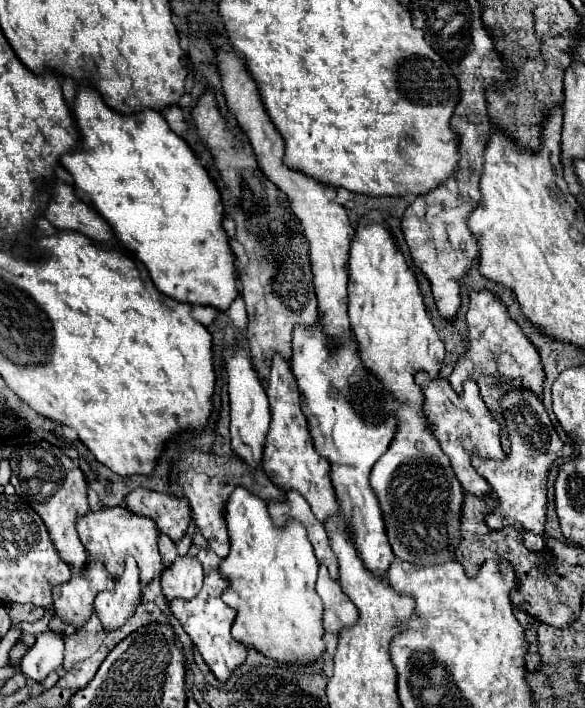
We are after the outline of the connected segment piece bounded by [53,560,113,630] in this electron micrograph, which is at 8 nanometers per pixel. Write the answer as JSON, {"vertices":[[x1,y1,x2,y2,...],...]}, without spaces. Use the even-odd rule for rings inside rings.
{"vertices":[[91,560,87,564,85,576,73,576,67,584,57,586,53,590,53,608,55,614,73,624,75,630,81,630,93,614,93,600,99,592,111,590,113,580,107,574,105,566,99,560]]}

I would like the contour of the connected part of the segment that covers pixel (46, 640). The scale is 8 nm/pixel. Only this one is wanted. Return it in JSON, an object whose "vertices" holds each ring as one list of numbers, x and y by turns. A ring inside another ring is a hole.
{"vertices":[[43,632,21,662,21,672,35,682,47,678,51,670,61,668,63,662,63,638,57,632]]}

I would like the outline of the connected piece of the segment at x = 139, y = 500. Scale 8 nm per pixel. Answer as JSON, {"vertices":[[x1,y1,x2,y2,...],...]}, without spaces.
{"vertices":[[139,488,133,490,125,498,125,502,133,514,151,518,157,524,157,528,163,534,167,534,173,542,185,536,187,526,191,522,191,510,183,498]]}

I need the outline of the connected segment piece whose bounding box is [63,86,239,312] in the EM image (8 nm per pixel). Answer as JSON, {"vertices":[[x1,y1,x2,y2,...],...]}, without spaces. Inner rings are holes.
{"vertices":[[79,86,77,90,77,96,75,96,75,104,73,104,73,114,75,114,75,120,77,120,77,126,79,126,79,132,81,132,81,144,75,152,63,156,63,168,75,178,75,192,77,196,87,202,95,212,99,212,109,224,111,228,115,230,117,238,127,246,127,250,131,250,135,254,137,260,141,260,149,274,151,274,151,280,155,282,155,286,167,294,169,298,175,298,179,302,185,302,185,304,191,304,191,306,211,306,211,308,217,308,221,312,225,312,231,302,239,296,239,290,237,290,237,270,235,270,235,256,231,254,231,246,229,246,229,238,223,230,223,202,221,202,221,194,215,186,215,182,211,180,211,176,207,174,205,166,199,162,199,158,195,156,195,152,189,148,189,144,179,138,167,124,167,120,155,112,155,110,143,110,135,116,125,116,125,114,119,114,115,110,111,110,105,102,101,102,99,94,95,94,95,90,91,90,91,86]]}

